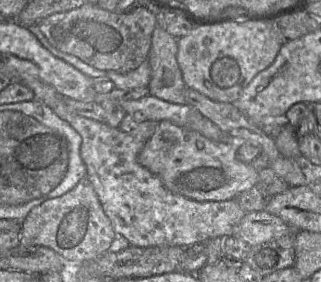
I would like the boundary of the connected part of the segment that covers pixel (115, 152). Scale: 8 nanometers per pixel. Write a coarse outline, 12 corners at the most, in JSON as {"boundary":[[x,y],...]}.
{"boundary":[[17,80],[81,135],[115,232],[185,249],[233,235],[236,201],[171,192],[138,161],[146,142],[77,115],[53,86]]}

